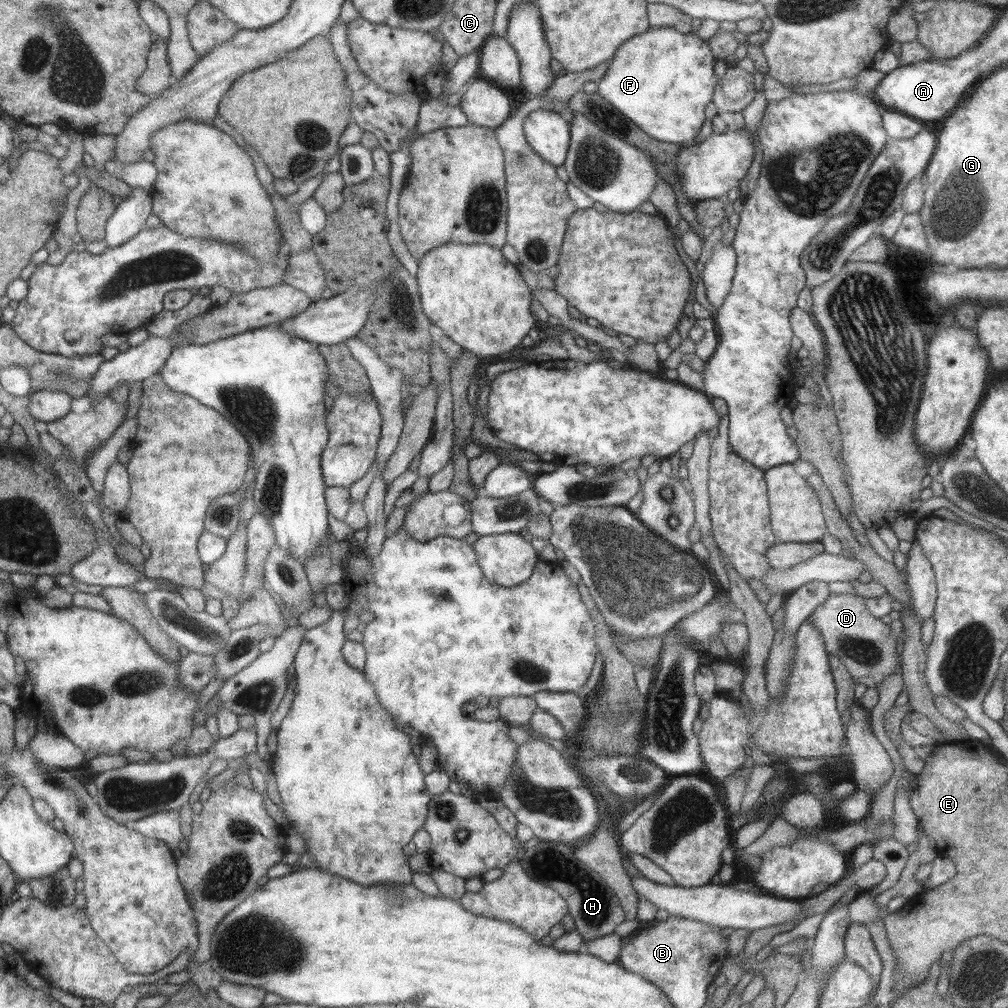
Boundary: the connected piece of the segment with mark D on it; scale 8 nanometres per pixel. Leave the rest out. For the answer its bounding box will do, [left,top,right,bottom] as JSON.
[808,594,898,688]

